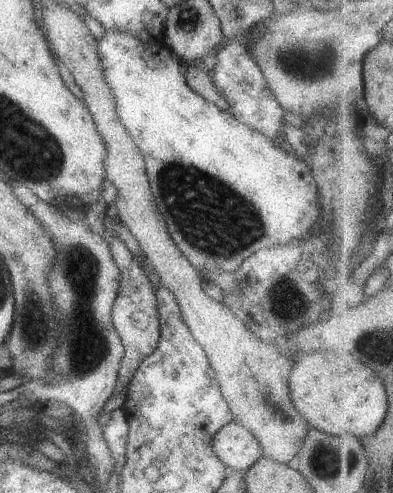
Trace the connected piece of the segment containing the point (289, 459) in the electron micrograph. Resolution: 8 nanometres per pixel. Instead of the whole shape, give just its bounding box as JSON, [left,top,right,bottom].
[37,4,309,465]

